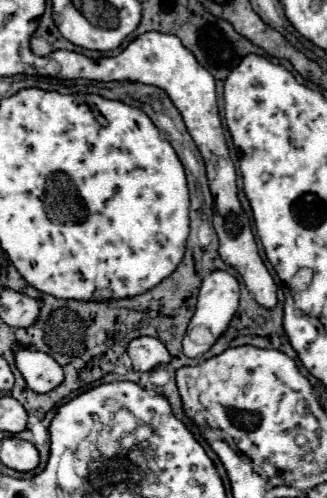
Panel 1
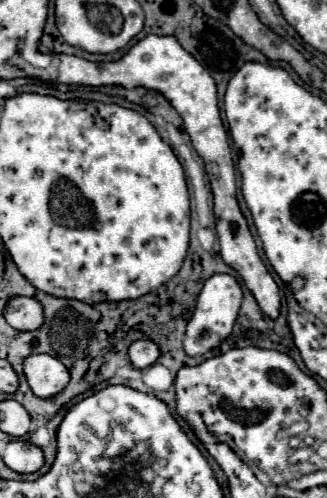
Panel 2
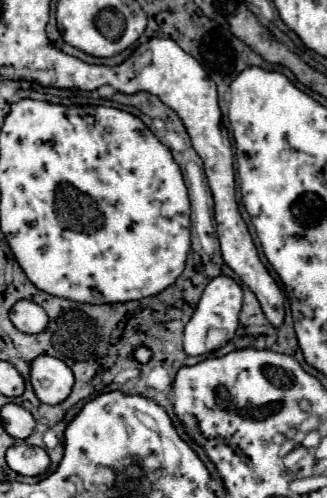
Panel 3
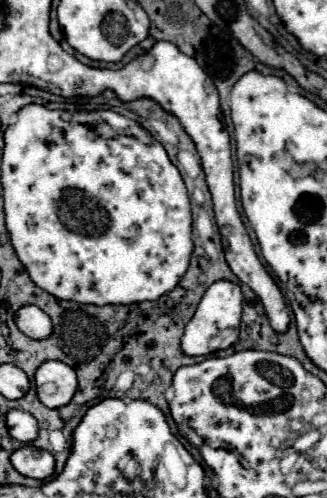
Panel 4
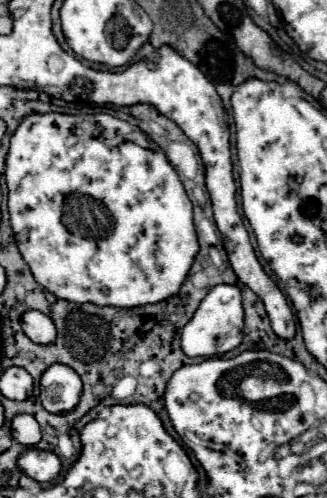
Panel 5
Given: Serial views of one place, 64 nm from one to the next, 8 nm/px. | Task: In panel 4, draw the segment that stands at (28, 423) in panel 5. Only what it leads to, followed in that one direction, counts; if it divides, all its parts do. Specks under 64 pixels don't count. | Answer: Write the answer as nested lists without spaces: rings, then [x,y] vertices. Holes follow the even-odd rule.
[[[12,410],[12,412],[8,412],[6,424],[8,424],[10,436],[18,442],[32,442],[38,438],[38,424],[30,412]]]

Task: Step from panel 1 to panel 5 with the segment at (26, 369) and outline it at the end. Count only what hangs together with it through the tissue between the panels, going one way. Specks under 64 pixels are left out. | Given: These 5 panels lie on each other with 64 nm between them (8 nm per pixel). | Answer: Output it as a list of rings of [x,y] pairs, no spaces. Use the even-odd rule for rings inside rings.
[[[52,364],[48,372],[44,372],[40,380],[40,402],[52,414],[72,412],[82,396],[82,380],[72,372],[72,368],[64,368],[62,364]]]

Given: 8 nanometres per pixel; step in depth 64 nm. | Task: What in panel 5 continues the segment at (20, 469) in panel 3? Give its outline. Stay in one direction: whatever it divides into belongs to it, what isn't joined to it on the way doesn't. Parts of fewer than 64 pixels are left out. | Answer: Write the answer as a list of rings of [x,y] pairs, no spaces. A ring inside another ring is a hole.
[[[28,448],[20,456],[18,464],[30,478],[38,482],[52,482],[62,470],[62,460],[54,452],[44,452],[38,448]]]

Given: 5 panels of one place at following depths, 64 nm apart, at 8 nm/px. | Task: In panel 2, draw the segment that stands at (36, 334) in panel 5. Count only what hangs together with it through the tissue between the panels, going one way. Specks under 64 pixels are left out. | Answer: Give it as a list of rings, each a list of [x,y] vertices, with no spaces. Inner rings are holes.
[[[26,296],[12,298],[4,310],[4,316],[8,324],[20,332],[38,330],[44,324],[44,310],[40,308],[40,302]]]

